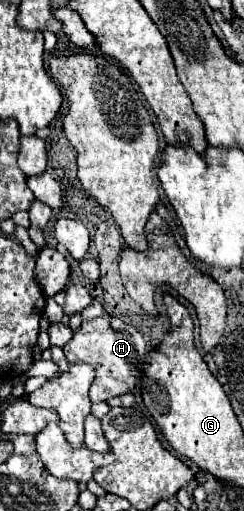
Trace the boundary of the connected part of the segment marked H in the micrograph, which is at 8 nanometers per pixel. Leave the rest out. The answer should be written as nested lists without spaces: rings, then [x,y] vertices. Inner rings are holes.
[[[116,317],[82,321],[82,325],[74,331],[74,337],[64,345],[64,355],[68,363],[90,363],[96,369],[96,379],[90,387],[92,403],[108,401],[112,397],[128,393],[136,385],[136,377],[148,359],[146,343],[140,331]]]

